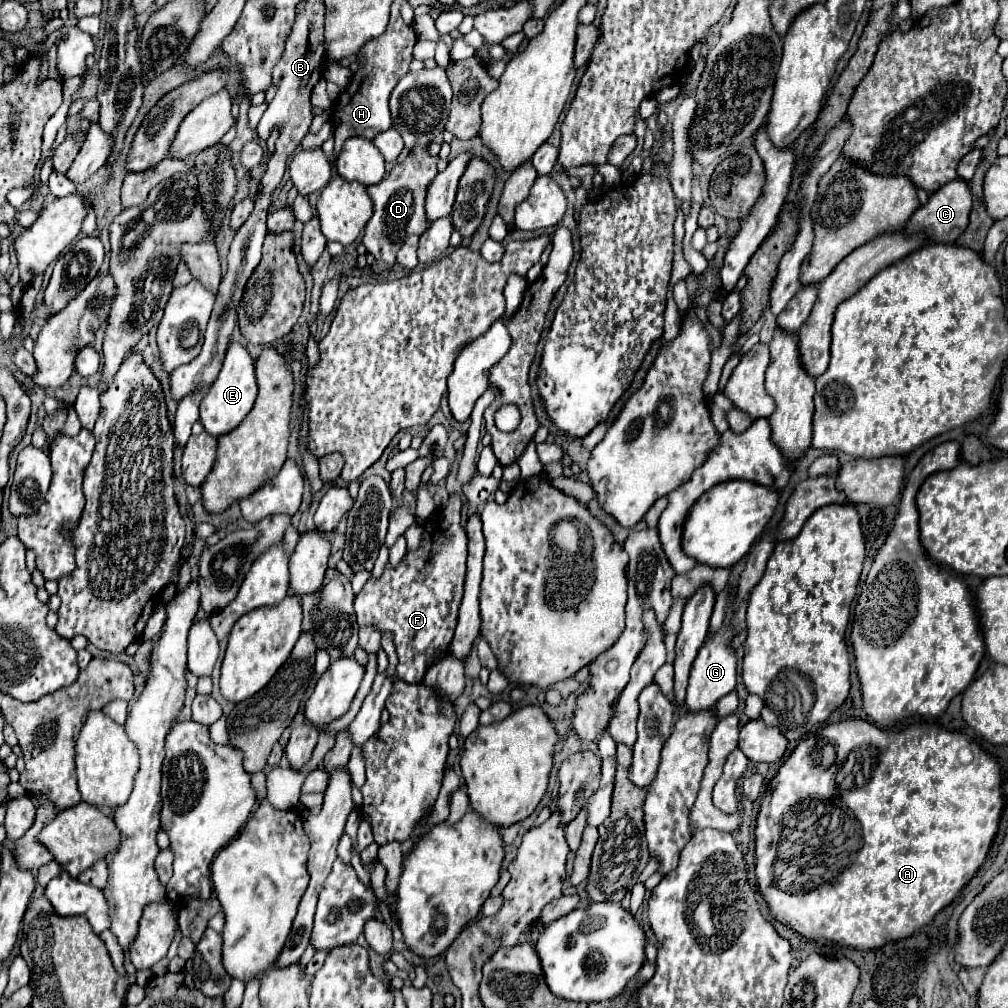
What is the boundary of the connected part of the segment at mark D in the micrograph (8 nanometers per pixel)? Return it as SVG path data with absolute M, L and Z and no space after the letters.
M416 146L414 150L410 150L408 158L402 164L396 164L382 182L368 186L368 194L374 202L374 214L364 228L362 244L374 256L374 264L370 266L372 272L390 270L396 262L396 254L402 248L402 244L412 234L420 236L426 232L428 222L424 222L424 196L430 182L438 174L436 164L438 156L430 156L428 146Z

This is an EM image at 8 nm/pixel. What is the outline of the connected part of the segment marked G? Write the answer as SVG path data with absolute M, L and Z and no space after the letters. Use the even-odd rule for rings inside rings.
M722 626L720 632L712 638L706 638L704 646L700 648L698 658L690 672L690 684L688 684L688 692L686 692L686 710L688 712L712 710L722 696L726 696L734 690L734 686L736 686L736 654L730 648L730 640L732 640L732 630Z

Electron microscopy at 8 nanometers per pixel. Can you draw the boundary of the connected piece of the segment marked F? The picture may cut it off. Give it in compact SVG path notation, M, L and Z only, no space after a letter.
M450 494L446 508L432 512L424 524L424 536L416 550L406 550L406 556L392 566L384 566L380 578L370 576L358 598L354 612L358 626L372 626L390 632L394 638L398 666L396 676L408 684L420 684L426 670L448 652L458 622L458 606L464 592L466 576L466 530L460 524L462 496Z

